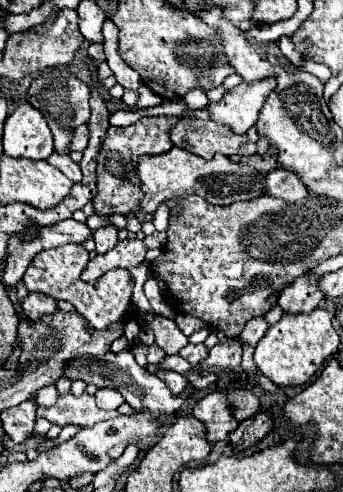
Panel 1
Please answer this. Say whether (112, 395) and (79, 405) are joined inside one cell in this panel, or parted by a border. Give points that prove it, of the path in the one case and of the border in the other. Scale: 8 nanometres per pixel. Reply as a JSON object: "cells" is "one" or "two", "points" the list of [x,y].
{"cells":"two","points":[[95,396],[97,406],[99,406],[101,410],[118,411]]}

